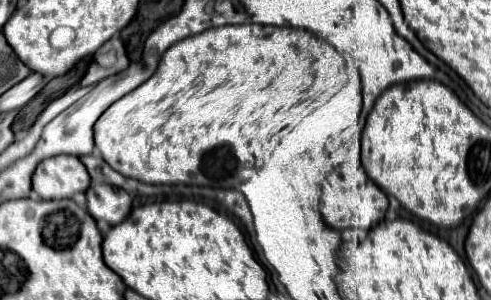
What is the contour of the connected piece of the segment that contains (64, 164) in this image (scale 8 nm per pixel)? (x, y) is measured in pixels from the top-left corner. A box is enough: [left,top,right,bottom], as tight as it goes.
[32,155,90,199]

